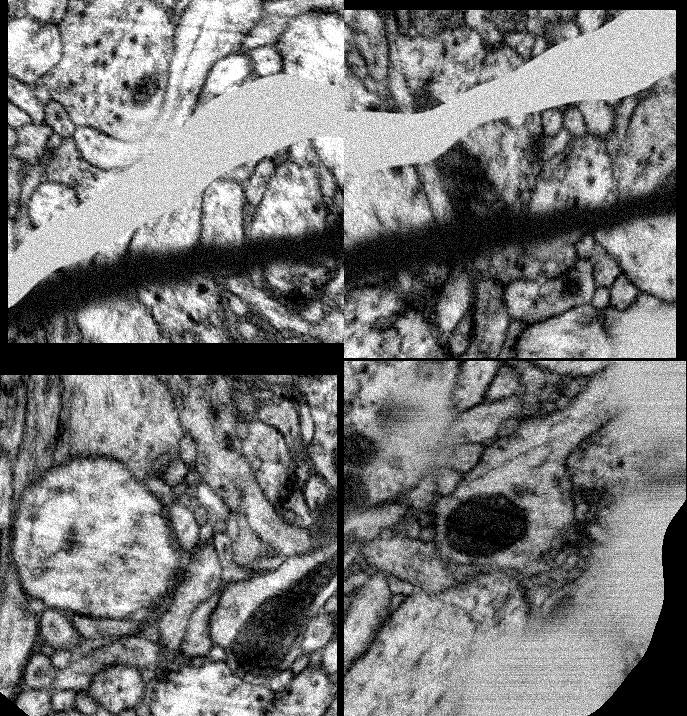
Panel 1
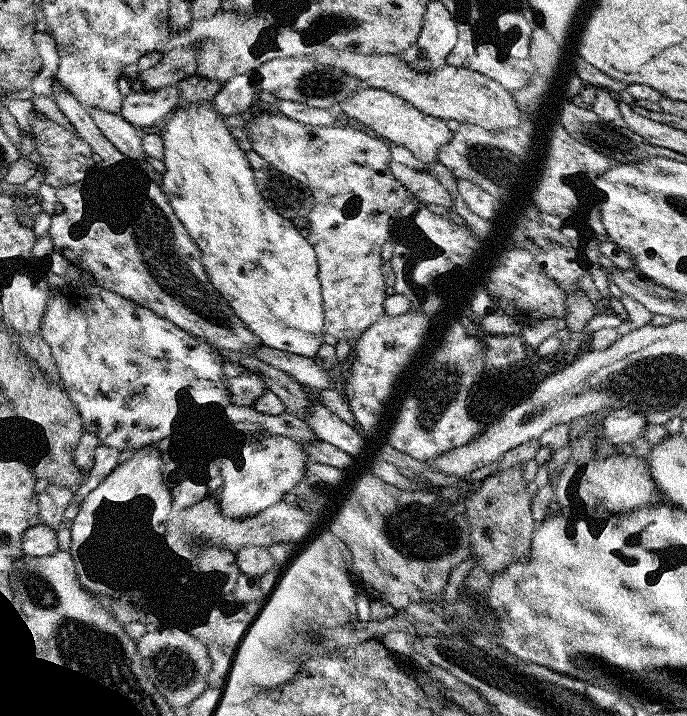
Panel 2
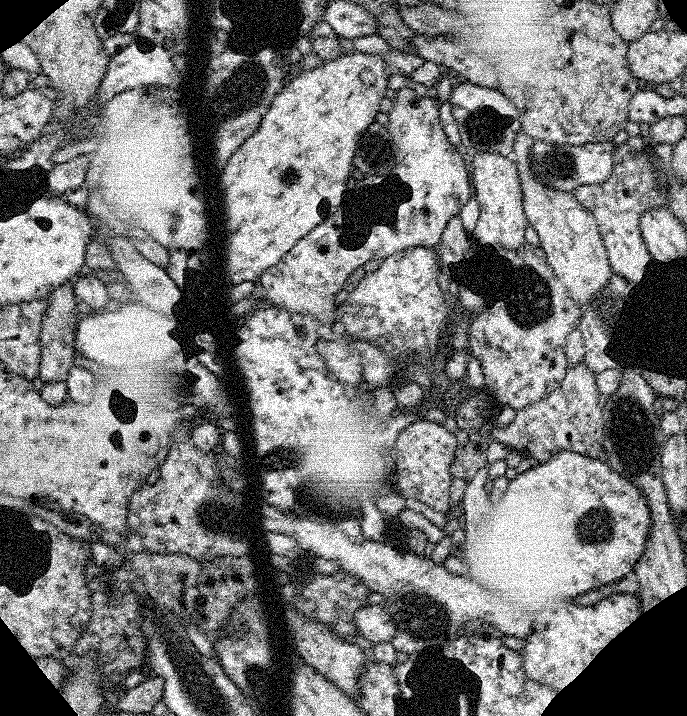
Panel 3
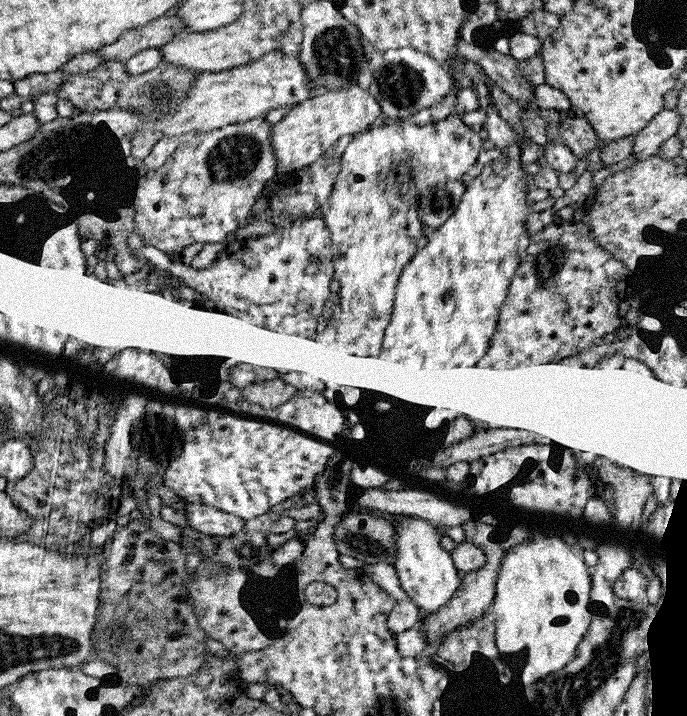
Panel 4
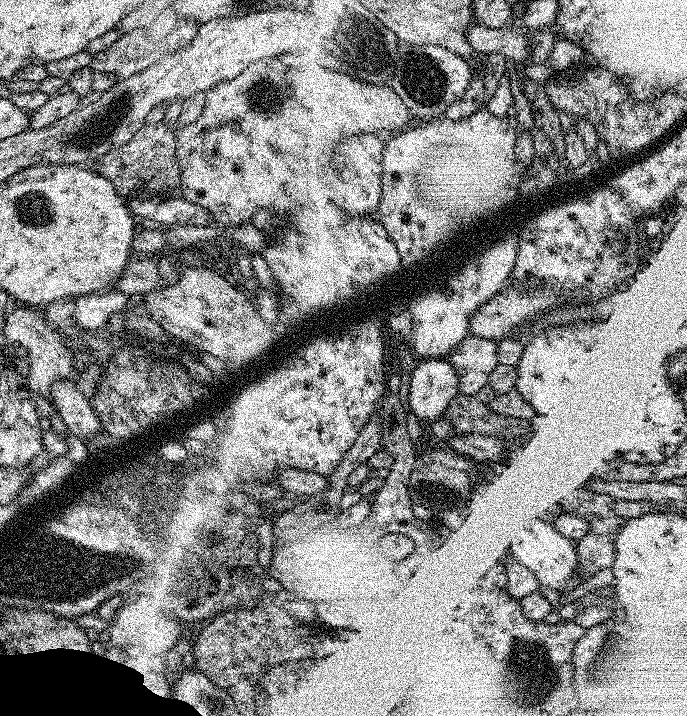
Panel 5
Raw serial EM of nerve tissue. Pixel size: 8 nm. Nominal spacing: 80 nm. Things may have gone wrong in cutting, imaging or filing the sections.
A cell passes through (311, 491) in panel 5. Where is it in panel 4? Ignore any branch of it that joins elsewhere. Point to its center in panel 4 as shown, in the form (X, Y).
(204, 518)

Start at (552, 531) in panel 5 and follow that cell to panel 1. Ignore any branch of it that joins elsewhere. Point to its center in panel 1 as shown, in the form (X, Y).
(571, 349)

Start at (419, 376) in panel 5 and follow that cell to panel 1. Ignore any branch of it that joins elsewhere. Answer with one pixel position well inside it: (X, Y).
(478, 369)

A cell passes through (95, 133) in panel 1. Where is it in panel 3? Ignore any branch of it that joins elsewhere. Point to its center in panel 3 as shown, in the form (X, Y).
(565, 168)

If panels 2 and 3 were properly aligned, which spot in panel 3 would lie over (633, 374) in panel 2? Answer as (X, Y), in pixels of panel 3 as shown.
(406, 589)

